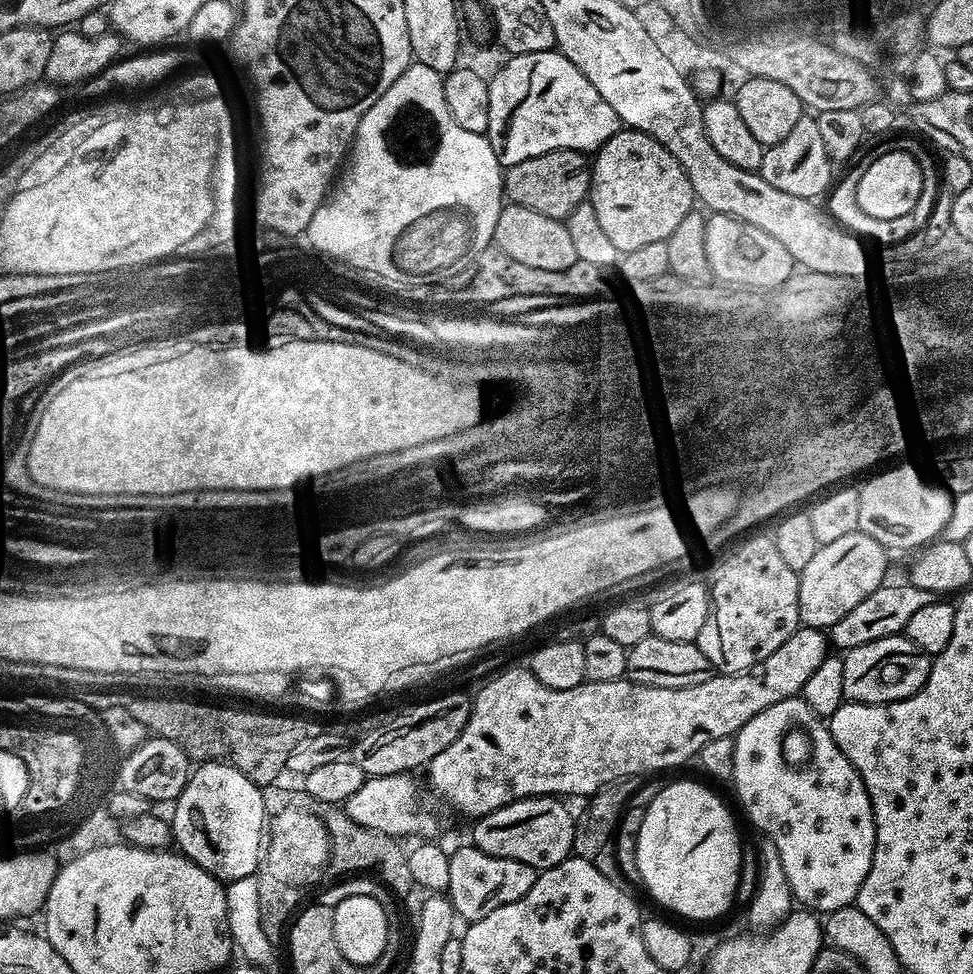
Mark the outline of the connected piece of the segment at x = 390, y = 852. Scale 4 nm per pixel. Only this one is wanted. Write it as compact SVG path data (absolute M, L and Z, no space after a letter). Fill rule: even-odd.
M280 787L263 789L264 815L270 835L255 875L262 928L273 945L281 943L290 917L305 903L304 895L323 880L332 880L347 872L372 871L384 879L390 891L400 896L414 892L408 853L403 847L400 849L401 841L397 837L383 836L362 827L345 814L343 807L312 800L299 787Z

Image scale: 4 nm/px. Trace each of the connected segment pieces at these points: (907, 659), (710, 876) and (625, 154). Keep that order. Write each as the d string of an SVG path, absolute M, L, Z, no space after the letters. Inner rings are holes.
M907 635L887 636L847 649L842 656L844 699L857 704L889 704L910 698L928 680L933 657L923 652Z
M676 780L665 783L664 789L654 798L654 802L646 805L642 826L638 830L636 839L636 861L638 862L639 883L648 887L648 892L664 908L669 908L672 912L677 912L680 916L685 916L688 920L716 920L732 904L732 899L736 896L736 887L740 884L740 832L736 829L736 820L728 813L728 808L707 788L704 784L695 784L692 780Z
M615 132L595 153L591 161L590 202L602 230L614 242L617 253L633 252L650 242L662 242L674 234L678 222L693 211L694 197L686 170L645 132Z

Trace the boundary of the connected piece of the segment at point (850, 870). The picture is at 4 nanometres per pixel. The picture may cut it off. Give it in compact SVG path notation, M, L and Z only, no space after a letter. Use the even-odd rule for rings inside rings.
M791 696L782 702L774 702L774 706L766 706L766 710L754 714L754 718L750 718L750 722L746 722L746 726L740 728L740 731L734 737L734 770L730 777L730 784L736 787L736 796L740 799L740 804L744 807L749 822L758 831L764 832L760 834L772 840L777 846L778 852L781 854L782 869L786 872L786 878L789 879L793 897L799 903L801 900L804 903L801 905L805 909L816 914L827 914L855 901L862 882L866 882L866 874L870 874L870 866L874 858L876 819L872 813L872 803L858 770L854 770L850 758L846 758L846 754L842 754L842 750L838 750L838 746L832 737L832 731L829 730L827 723L803 698Z

